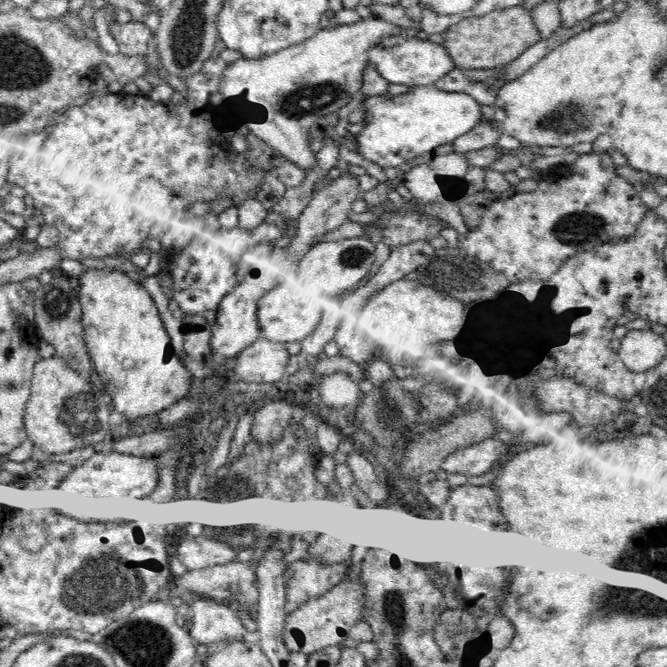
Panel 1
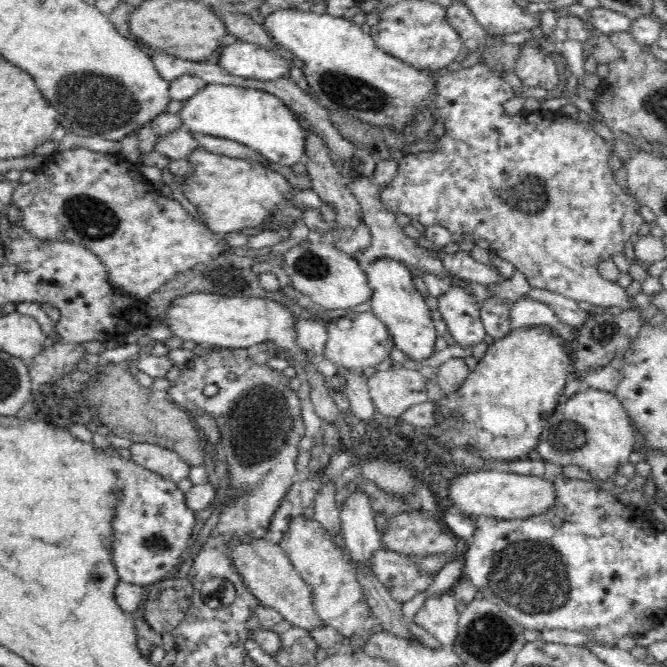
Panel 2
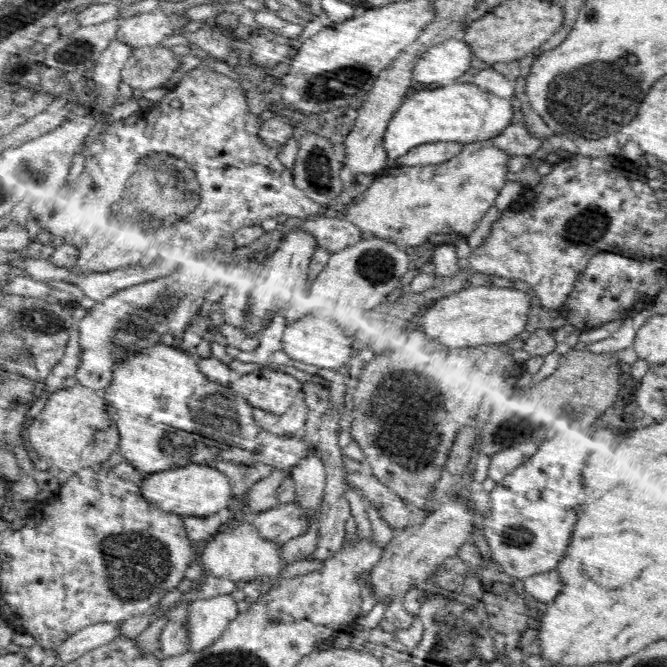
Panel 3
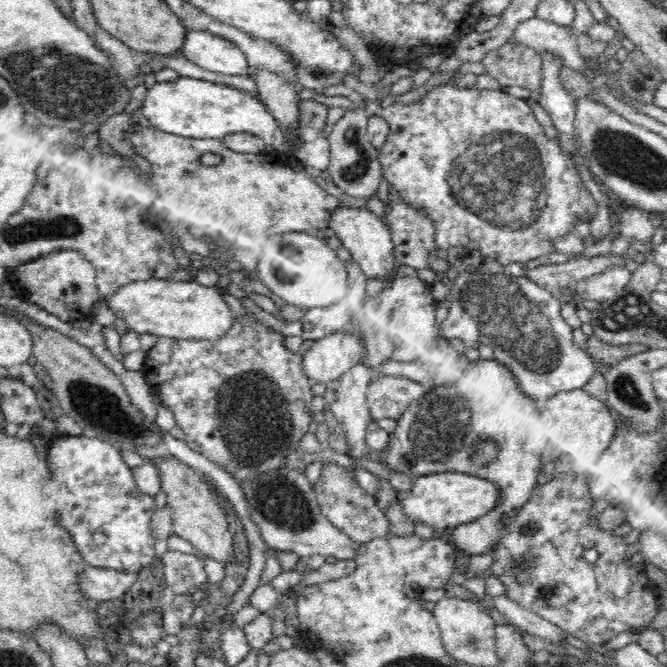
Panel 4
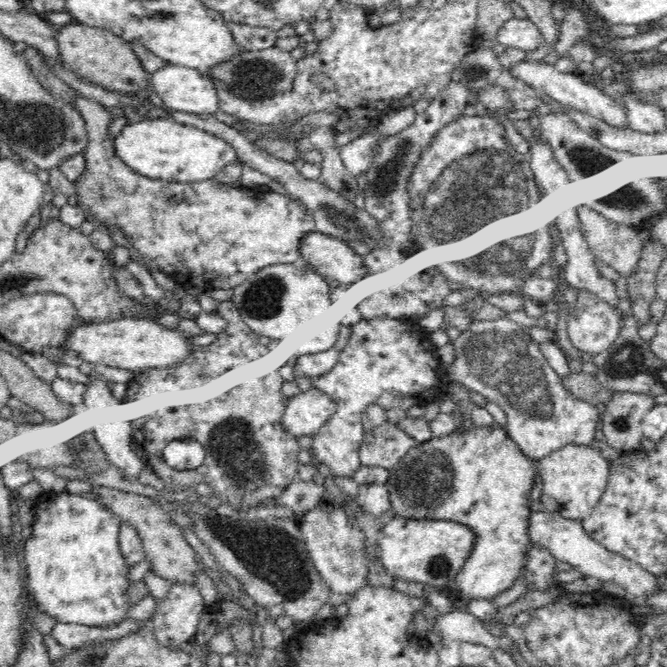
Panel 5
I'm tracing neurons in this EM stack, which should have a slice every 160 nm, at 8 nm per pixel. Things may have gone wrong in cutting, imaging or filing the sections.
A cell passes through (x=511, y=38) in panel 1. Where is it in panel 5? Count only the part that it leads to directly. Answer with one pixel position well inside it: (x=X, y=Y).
(x=97, y=55)

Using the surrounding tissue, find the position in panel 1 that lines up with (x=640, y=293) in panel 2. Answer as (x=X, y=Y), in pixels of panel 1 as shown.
(x=24, y=248)

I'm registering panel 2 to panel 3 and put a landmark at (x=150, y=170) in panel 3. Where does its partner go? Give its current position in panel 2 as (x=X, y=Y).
(x=522, y=167)

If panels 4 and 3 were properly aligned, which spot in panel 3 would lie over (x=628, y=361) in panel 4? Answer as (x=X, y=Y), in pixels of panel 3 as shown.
(x=28, y=360)

